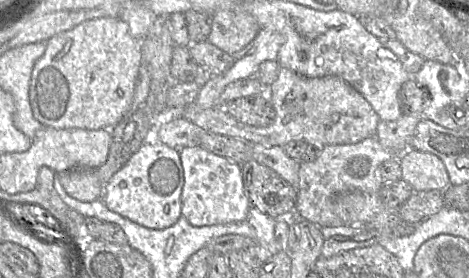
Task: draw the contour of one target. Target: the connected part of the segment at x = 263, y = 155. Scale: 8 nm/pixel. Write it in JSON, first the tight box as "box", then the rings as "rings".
{"box":[252,143,300,190],"rings":[[[255,143],[252,154],[254,160],[274,170],[297,190],[300,162],[290,158],[283,147]]]}

